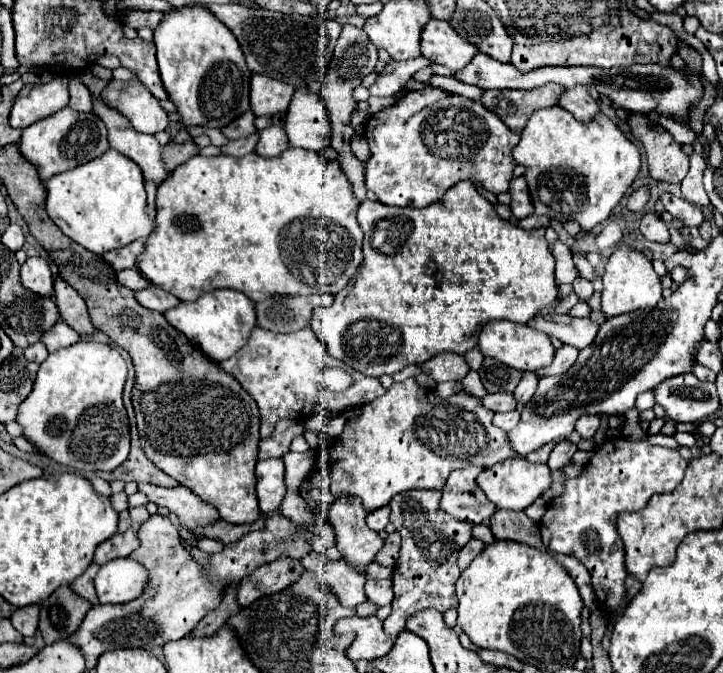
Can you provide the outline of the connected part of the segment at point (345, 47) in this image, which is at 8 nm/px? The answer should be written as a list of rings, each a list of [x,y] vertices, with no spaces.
[[[343,25],[343,31],[341,31],[341,37],[337,39],[337,45],[335,45],[335,55],[333,55],[333,61],[329,65],[329,71],[327,71],[327,77],[325,77],[325,85],[323,85],[323,93],[321,97],[325,99],[325,105],[327,105],[327,111],[329,111],[329,119],[331,119],[331,147],[337,151],[337,161],[341,163],[351,187],[353,187],[353,193],[359,201],[365,201],[365,183],[363,183],[363,163],[351,153],[351,147],[349,147],[349,139],[353,135],[353,129],[349,125],[349,117],[351,113],[355,111],[357,107],[357,101],[351,97],[351,89],[361,85],[361,77],[369,75],[377,63],[379,55],[377,55],[377,47],[371,43],[371,39],[367,39],[367,33],[361,29],[361,27],[355,27],[355,25]]]

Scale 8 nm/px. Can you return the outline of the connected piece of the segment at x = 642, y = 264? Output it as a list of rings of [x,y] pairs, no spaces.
[[[617,245],[605,263],[601,293],[603,293],[601,311],[607,317],[615,317],[615,315],[631,313],[637,309],[655,307],[657,301],[661,299],[661,281],[659,281],[659,275],[653,271],[651,261],[641,251],[629,245]]]

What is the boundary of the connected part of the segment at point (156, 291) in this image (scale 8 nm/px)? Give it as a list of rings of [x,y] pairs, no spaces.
[[[155,285],[137,291],[137,293],[135,293],[135,299],[137,299],[143,307],[153,309],[153,311],[161,311],[161,313],[165,313],[167,309],[179,305],[179,299],[177,299],[175,295],[163,291],[163,289],[155,287]]]

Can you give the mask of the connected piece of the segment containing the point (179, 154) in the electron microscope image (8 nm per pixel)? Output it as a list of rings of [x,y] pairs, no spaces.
[[[189,139],[185,143],[173,143],[169,141],[167,145],[163,145],[163,163],[167,167],[167,173],[173,173],[175,167],[183,165],[187,159],[195,157],[199,153],[199,145]]]

